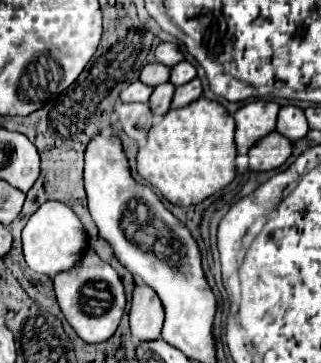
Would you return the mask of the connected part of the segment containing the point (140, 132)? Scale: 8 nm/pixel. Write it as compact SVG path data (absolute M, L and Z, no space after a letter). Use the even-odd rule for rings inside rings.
M115 103L115 113L123 131L139 145L145 143L145 135L153 123L153 115L147 103Z

